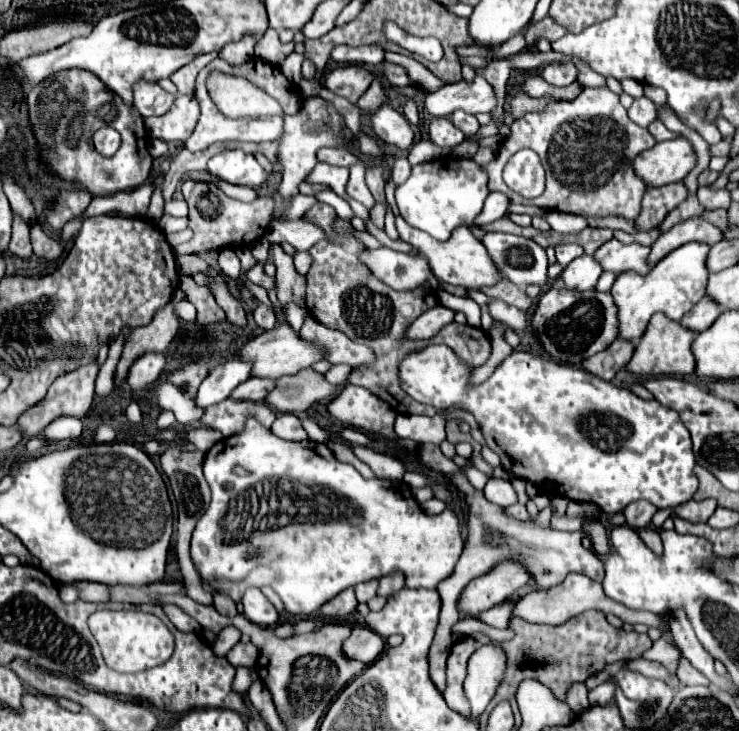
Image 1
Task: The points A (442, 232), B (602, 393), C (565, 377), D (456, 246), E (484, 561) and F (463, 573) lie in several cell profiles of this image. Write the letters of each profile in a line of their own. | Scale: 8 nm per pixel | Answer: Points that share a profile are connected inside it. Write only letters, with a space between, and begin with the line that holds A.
A
B C
D
E F

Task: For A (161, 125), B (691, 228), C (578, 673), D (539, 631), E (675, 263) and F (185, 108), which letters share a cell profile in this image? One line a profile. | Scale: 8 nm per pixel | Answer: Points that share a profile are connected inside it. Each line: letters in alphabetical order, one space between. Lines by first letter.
A F
B
C D
E

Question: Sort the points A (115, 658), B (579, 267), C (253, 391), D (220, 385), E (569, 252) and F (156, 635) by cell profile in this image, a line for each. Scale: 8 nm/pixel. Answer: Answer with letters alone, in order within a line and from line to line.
A F
B
C
D
E

